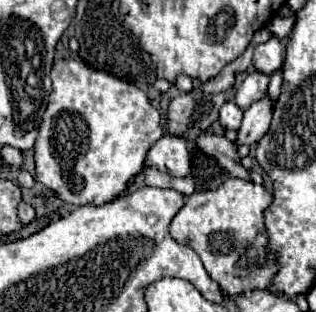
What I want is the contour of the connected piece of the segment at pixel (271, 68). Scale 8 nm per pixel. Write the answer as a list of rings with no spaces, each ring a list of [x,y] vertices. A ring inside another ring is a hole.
[[[269,38],[265,44],[259,44],[255,48],[253,64],[263,74],[277,72],[283,66],[283,60],[285,60],[285,54],[283,54],[281,42],[277,38]]]

